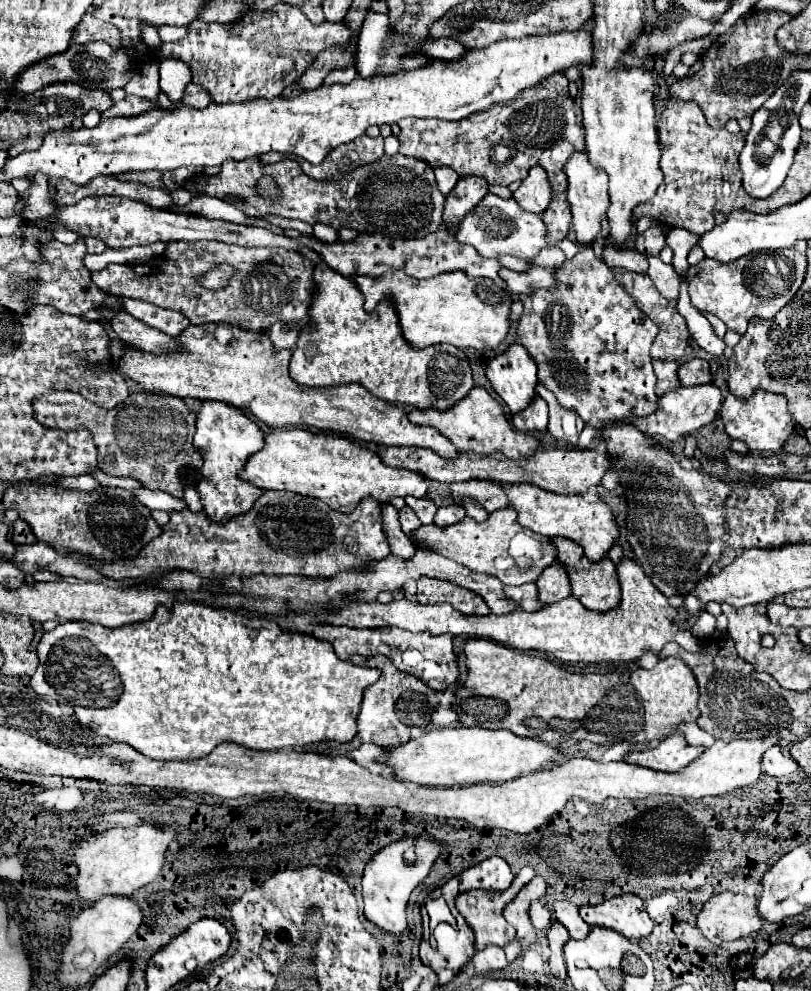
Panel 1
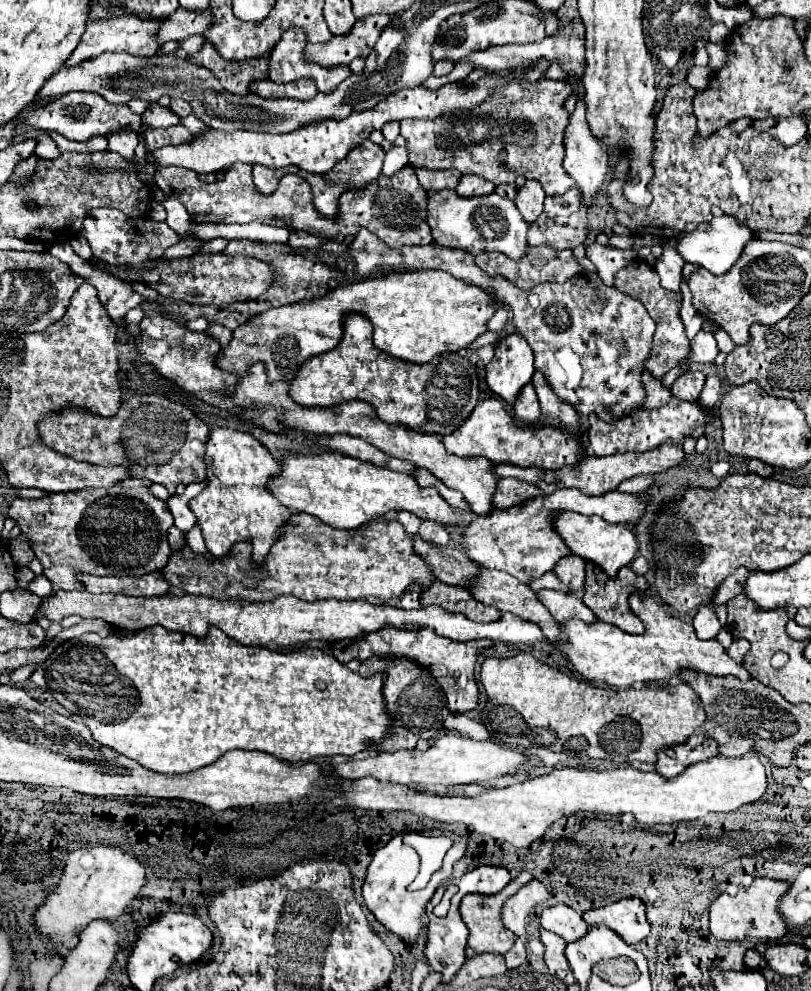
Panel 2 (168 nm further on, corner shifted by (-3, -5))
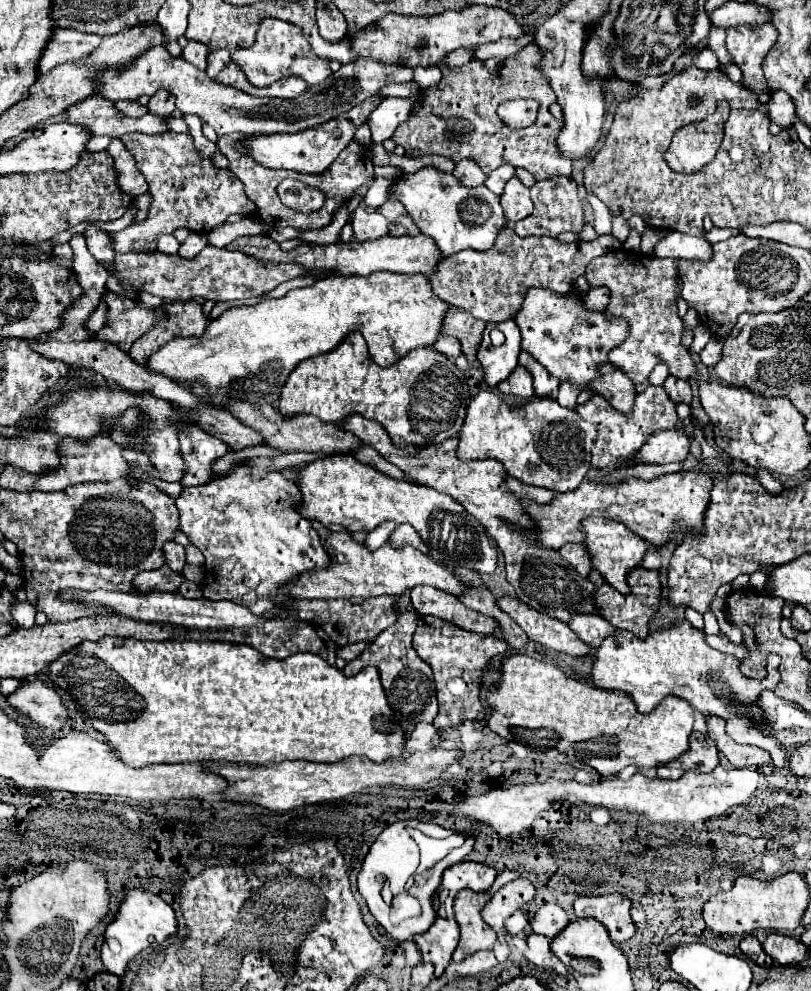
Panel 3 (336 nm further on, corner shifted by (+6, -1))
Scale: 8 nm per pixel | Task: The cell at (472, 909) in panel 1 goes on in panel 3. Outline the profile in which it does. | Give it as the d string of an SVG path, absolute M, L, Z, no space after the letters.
M507 870L497 874L493 886L487 892L473 892L473 890L461 890L455 896L455 920L461 928L461 940L459 946L453 954L455 962L461 962L465 956L479 952L479 950L491 950L497 934L495 930L485 924L485 920L481 918L481 910L483 906L491 900L491 896L505 884L509 884L511 880L515 880L515 872Z

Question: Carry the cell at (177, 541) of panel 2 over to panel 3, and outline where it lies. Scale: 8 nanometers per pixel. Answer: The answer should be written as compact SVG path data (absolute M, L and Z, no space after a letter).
M173 540L165 542L163 546L163 554L165 554L165 560L167 560L167 566L175 572L181 572L183 566L185 566L185 548Z

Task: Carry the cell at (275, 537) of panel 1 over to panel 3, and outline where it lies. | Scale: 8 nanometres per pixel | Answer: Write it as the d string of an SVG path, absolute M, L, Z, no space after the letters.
M313 522L313 528L317 530L331 558L329 570L305 572L305 574L299 574L299 580L295 580L295 584L281 586L281 590L287 592L289 598L331 600L331 598L353 598L353 596L373 598L373 596L383 596L383 594L397 596L419 584L435 586L453 596L459 596L463 592L463 584L455 578L455 574L447 566L433 562L431 558L427 558L413 546L401 546L401 550L397 550L395 546L389 546L387 542L383 544L383 548L371 552L367 550L365 544L359 544L357 540L353 540L349 532L329 532L325 530L325 526L321 526L321 522Z

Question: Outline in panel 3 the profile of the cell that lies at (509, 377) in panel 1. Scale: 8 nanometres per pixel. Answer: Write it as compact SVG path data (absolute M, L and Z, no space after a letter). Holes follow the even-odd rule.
M505 320L505 322L491 322L487 324L483 332L483 342L477 352L477 360L483 368L483 380L489 382L491 388L495 388L499 382L509 378L509 374L517 368L517 358L521 352L521 332L517 330L515 320ZM489 330L501 330L505 334L505 344L495 348L489 340Z

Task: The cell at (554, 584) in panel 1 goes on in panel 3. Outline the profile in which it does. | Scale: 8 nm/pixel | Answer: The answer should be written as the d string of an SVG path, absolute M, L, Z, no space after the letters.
M565 544L557 552L577 570L579 576L587 576L591 572L591 562L583 544Z

